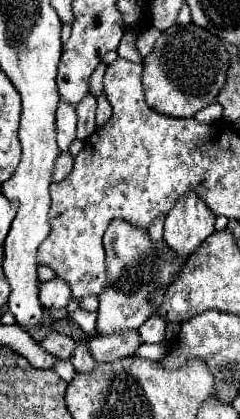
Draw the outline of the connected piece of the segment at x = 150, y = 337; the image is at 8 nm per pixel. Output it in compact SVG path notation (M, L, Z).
M151 315L149 321L145 321L139 327L139 337L143 343L163 343L165 341L165 321L161 315Z

